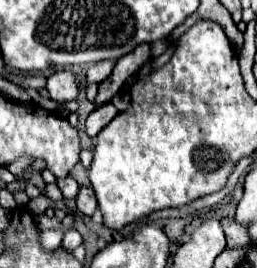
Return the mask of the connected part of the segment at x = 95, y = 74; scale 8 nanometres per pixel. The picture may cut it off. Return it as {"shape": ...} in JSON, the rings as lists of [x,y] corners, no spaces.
{"shape":[[[103,60],[103,62],[97,62],[93,66],[89,66],[87,70],[87,78],[85,78],[85,84],[101,84],[113,70],[115,62],[113,60]]]}

